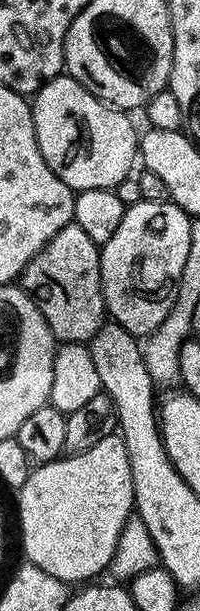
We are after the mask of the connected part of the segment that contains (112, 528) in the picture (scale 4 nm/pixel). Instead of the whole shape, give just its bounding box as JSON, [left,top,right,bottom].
[16,434,134,582]

